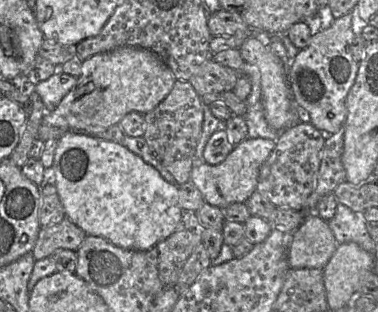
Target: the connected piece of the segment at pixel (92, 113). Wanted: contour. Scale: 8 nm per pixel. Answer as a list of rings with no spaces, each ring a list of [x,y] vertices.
[[[124,46],[99,53],[82,62],[81,74],[77,78],[76,84],[53,111],[46,112],[42,124],[68,129],[68,132],[99,133],[119,124],[123,117],[130,112],[135,111],[144,115],[152,111],[168,96],[175,82],[176,78],[172,70],[151,50]]]

